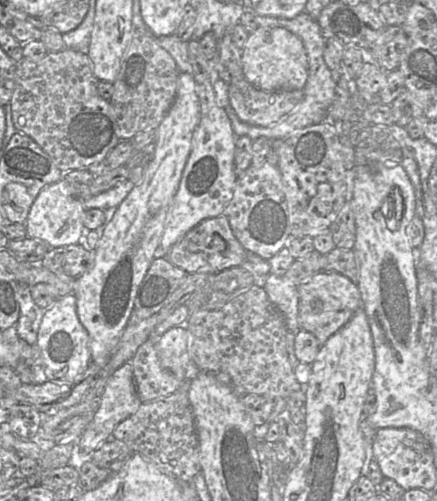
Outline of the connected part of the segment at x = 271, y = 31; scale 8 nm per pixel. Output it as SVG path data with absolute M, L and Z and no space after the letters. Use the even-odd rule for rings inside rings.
M258 27L242 49L243 73L248 82L264 91L303 90L308 78L308 57L299 37L283 27Z

